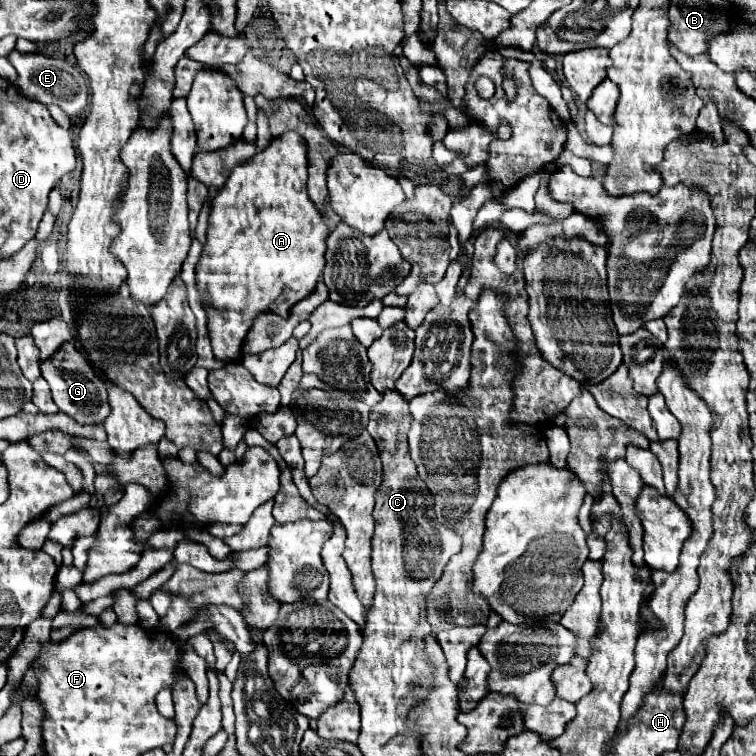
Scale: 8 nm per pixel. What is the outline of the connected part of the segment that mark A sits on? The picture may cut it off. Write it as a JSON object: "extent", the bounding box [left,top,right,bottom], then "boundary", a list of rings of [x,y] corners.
{"extent":[195,132,327,362],"boundary":[[[287,132],[281,138],[275,138],[265,150],[257,152],[247,164],[233,168],[227,184],[219,188],[211,200],[207,244],[203,246],[201,260],[195,268],[195,280],[201,288],[205,306],[219,312],[219,316],[209,316],[207,320],[209,340],[217,360],[231,362],[241,356],[241,344],[259,314],[273,312],[277,316],[289,316],[291,306],[315,290],[325,268],[327,226],[325,218],[311,206],[305,182],[307,146],[295,132]]]}

